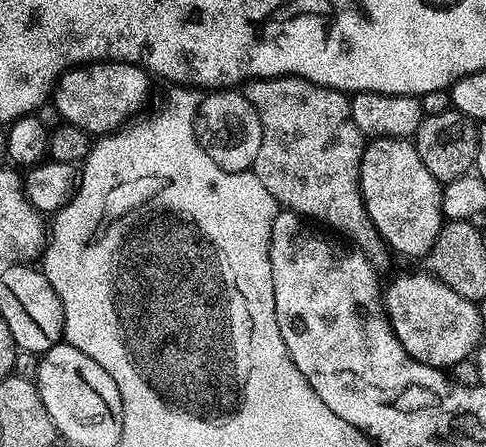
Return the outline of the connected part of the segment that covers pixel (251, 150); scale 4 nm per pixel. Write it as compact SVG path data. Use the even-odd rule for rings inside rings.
M235 88L210 91L203 97L194 115L194 130L200 147L224 171L250 171L262 144L262 125L254 106L242 91Z

